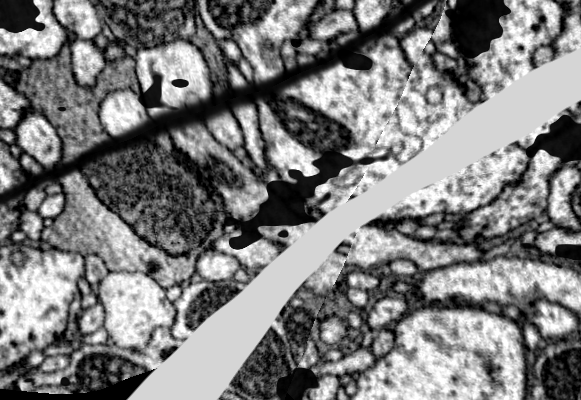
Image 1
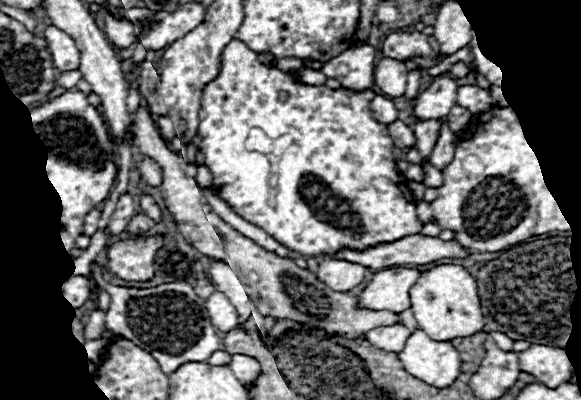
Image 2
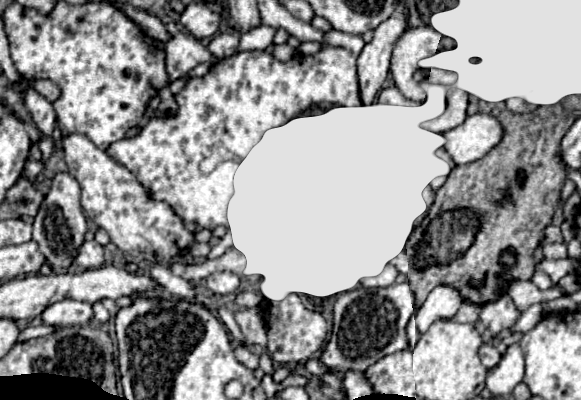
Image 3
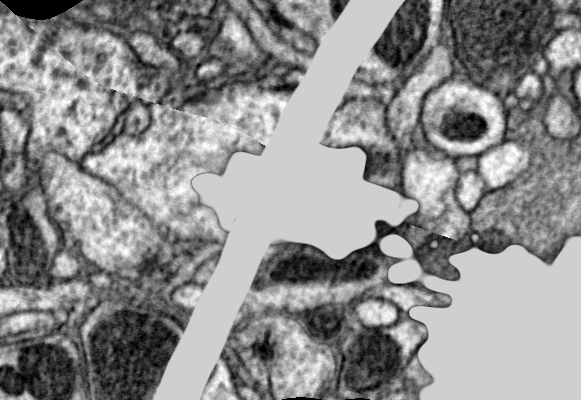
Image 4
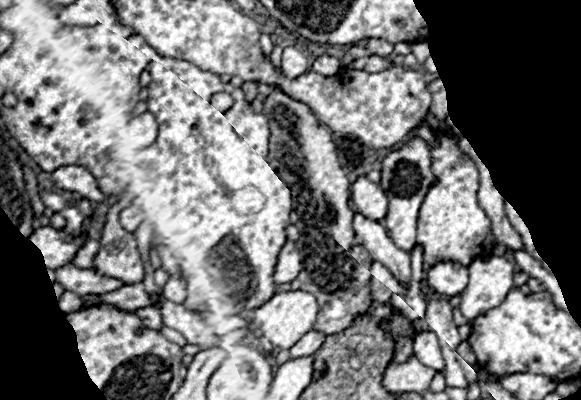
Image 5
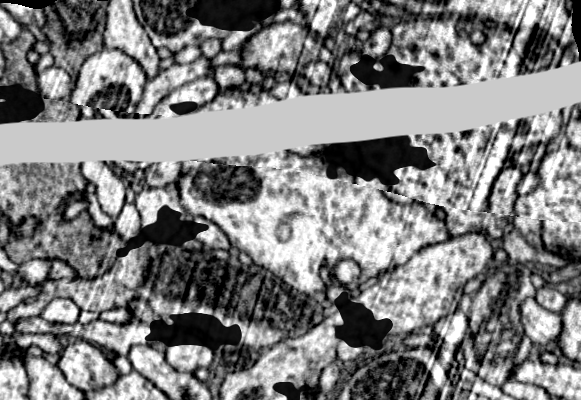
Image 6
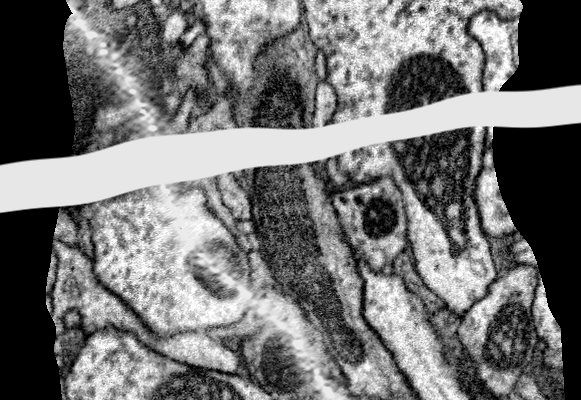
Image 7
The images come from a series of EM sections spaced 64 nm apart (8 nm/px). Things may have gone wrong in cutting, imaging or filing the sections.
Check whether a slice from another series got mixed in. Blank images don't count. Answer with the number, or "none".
7

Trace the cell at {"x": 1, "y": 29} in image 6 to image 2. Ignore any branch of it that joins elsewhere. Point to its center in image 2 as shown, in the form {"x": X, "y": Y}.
{"x": 552, "y": 366}

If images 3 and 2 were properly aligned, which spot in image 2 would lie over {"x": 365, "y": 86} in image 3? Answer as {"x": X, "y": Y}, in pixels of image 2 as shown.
{"x": 399, "y": 251}

